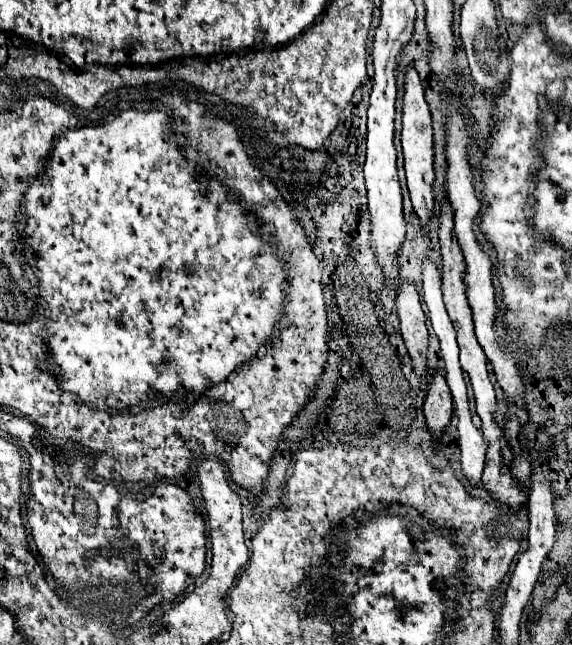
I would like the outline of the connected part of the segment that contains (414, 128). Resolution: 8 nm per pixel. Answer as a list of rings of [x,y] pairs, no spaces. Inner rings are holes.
[[[406,68],[404,72],[404,106],[402,106],[402,148],[404,148],[404,168],[408,178],[408,190],[414,204],[414,210],[422,224],[428,224],[432,218],[434,196],[432,196],[432,182],[434,182],[434,168],[432,168],[432,120],[430,110],[424,100],[424,84],[416,72],[416,68]]]

